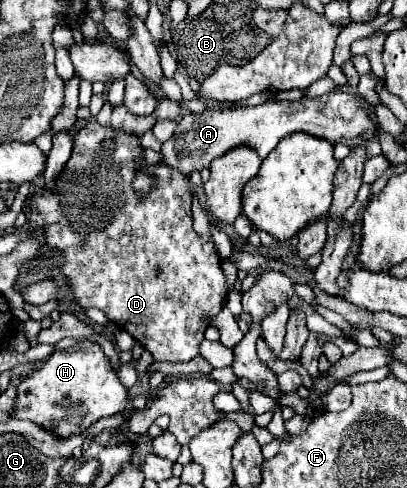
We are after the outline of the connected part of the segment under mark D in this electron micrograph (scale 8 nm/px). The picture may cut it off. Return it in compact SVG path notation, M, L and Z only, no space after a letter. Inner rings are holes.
M96 122L90 126L84 126L74 136L72 156L70 156L68 164L64 166L62 174L58 174L58 180L54 180L54 188L52 190L42 188L40 192L30 194L30 200L26 206L28 230L30 230L30 234L38 232L42 246L46 246L46 250L56 250L62 256L60 272L68 280L68 286L70 286L70 292L72 292L76 304L80 304L82 308L90 308L90 306L100 308L110 322L118 324L120 330L128 332L134 340L138 340L154 356L156 362L162 362L162 360L166 360L166 362L190 362L194 356L198 356L198 348L200 348L200 342L204 340L204 332L210 326L210 320L224 308L226 296L230 290L228 290L228 284L226 284L226 278L222 272L222 260L214 248L212 238L202 238L192 228L192 212L190 212L192 196L190 196L190 188L188 188L188 178L170 166L146 164L140 152L142 152L142 144L140 144L140 138L136 134L124 134L124 132L114 130L112 126L100 126ZM134 170L150 170L150 174L156 176L156 180L154 180L156 186L154 186L154 190L150 190L150 194L146 194L146 198L138 198L138 194L134 194L134 188L130 186L130 182L134 180Z

